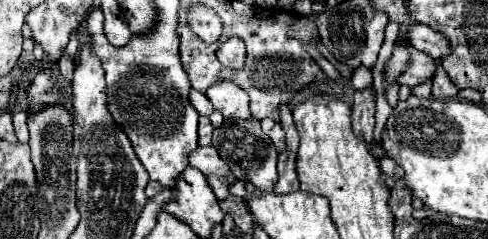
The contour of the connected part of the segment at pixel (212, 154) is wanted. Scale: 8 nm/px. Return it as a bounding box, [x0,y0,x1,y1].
[189,147,235,199]

